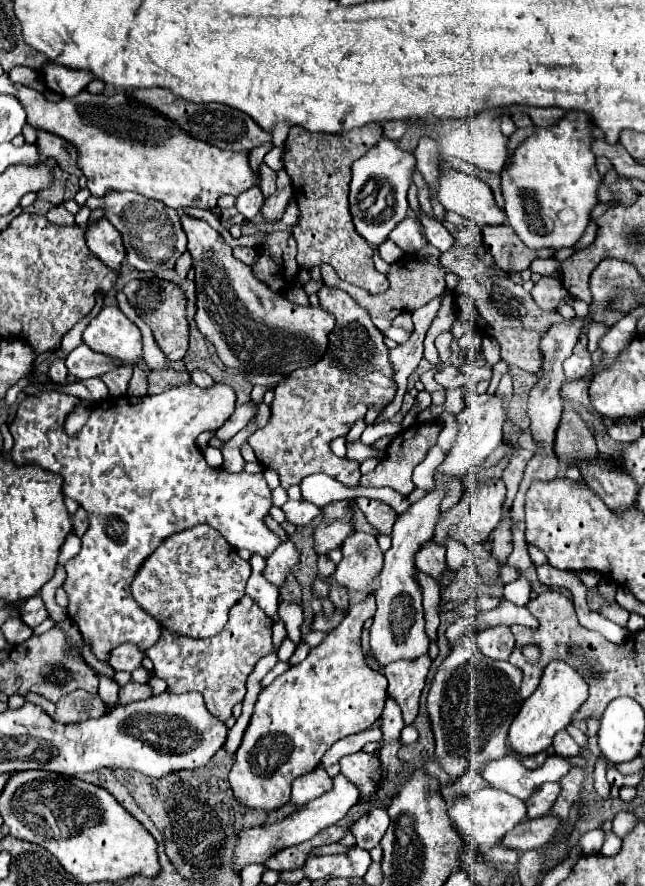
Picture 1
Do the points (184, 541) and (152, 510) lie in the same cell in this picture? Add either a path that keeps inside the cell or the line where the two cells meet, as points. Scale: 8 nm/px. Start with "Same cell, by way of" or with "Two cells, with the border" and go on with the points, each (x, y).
Two cells, with the border (137, 572), (139, 566), (161, 545), (163, 540), (183, 530), (194, 528), (199, 524), (206, 524), (211, 528), (215, 528), (233, 548), (238, 549)

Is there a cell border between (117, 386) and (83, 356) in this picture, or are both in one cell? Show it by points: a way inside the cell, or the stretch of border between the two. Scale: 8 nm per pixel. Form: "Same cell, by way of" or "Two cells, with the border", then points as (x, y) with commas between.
Two cells, with the border (102, 378), (105, 374), (108, 374), (110, 371), (117, 370), (117, 368), (131, 367), (134, 369)

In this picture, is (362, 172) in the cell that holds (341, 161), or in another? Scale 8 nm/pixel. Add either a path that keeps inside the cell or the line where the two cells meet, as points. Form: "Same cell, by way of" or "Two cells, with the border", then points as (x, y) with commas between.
Two cells, with the border (374, 247), (354, 227), (353, 217), (349, 208), (350, 179), (352, 177), (351, 168), (353, 164), (361, 156), (365, 156), (384, 137)

